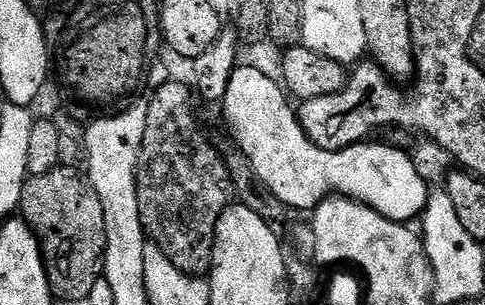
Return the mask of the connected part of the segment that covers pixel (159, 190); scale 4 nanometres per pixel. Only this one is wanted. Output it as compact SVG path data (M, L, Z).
M170 79L165 85L155 86L156 94L148 101L146 135L140 148L140 162L136 168L138 187L138 215L142 215L145 238L156 245L178 267L178 271L189 273L192 277L204 277L211 270L212 256L216 250L216 228L220 217L233 204L232 180L221 150L212 146L206 130L196 118L192 106L194 93L182 82Z

